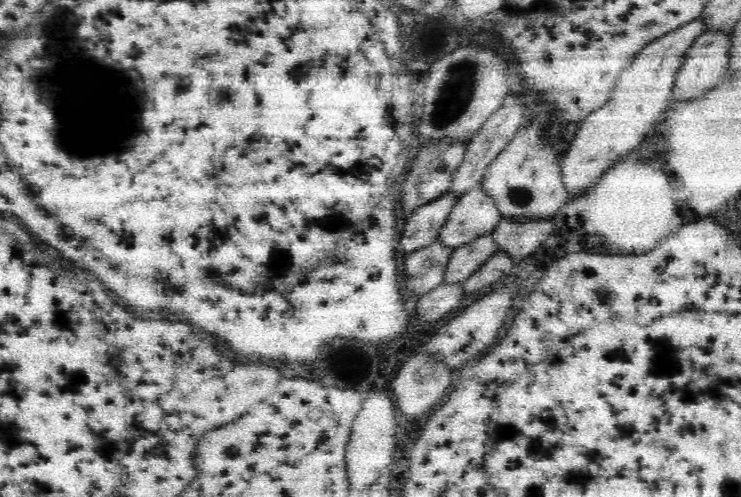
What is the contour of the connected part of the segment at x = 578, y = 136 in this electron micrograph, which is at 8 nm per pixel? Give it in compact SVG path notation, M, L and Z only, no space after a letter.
M699 15L692 22L686 22L684 26L650 42L634 58L634 62L619 74L610 100L580 122L573 140L559 160L565 189L570 195L586 194L586 190L590 190L602 178L608 166L614 166L618 160L641 150L644 138L673 100L675 76L686 51L704 32L705 24Z

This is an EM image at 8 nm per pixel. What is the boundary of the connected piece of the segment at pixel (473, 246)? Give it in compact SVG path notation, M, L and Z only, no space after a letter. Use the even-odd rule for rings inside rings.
M491 234L460 246L450 255L443 282L456 284L456 282L465 281L478 268L482 268L484 262L488 262L498 251L499 247Z

